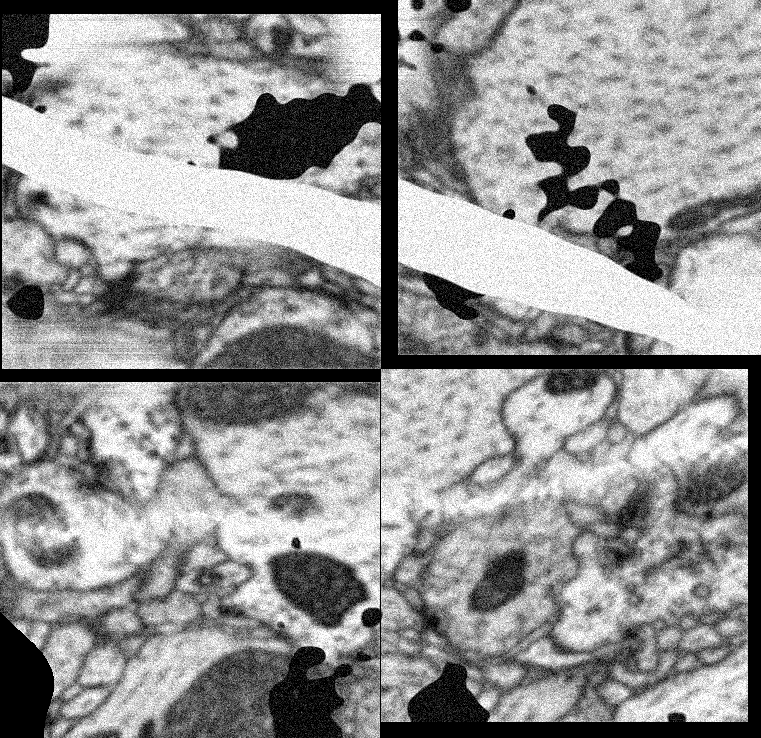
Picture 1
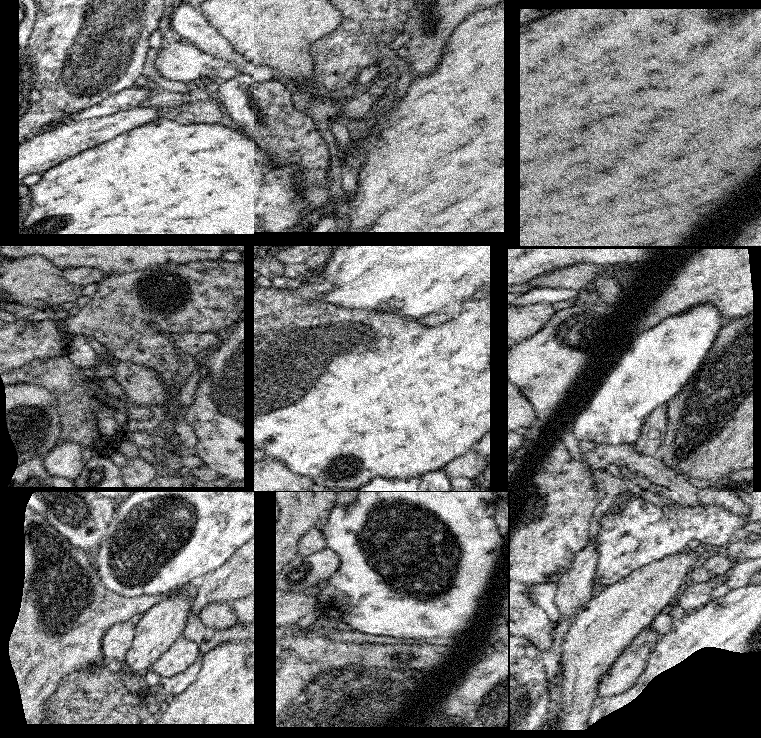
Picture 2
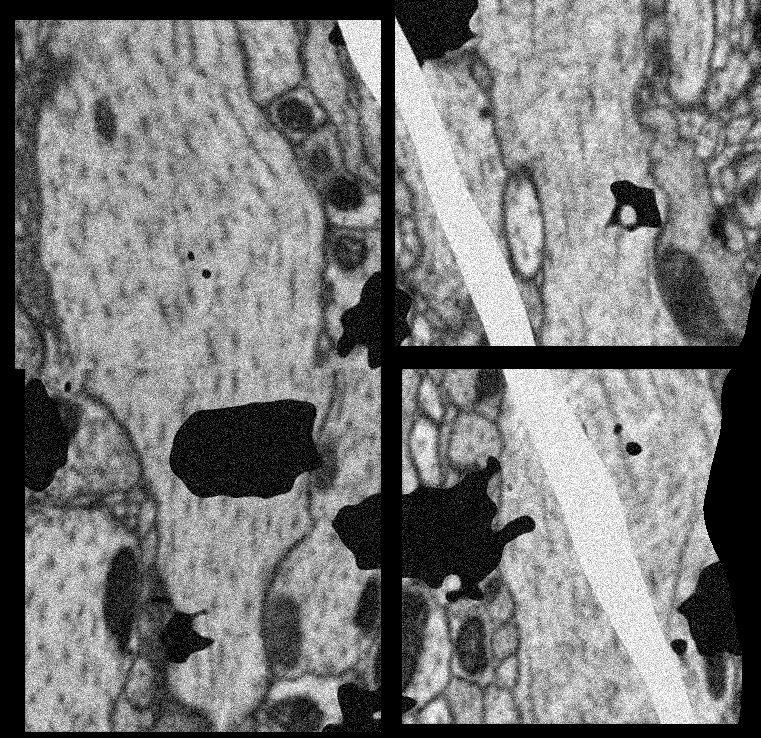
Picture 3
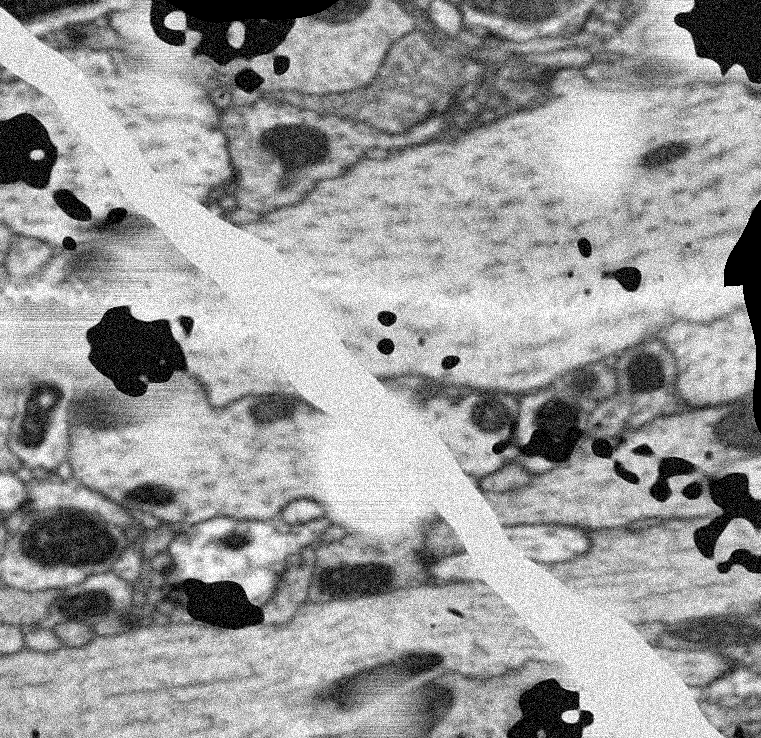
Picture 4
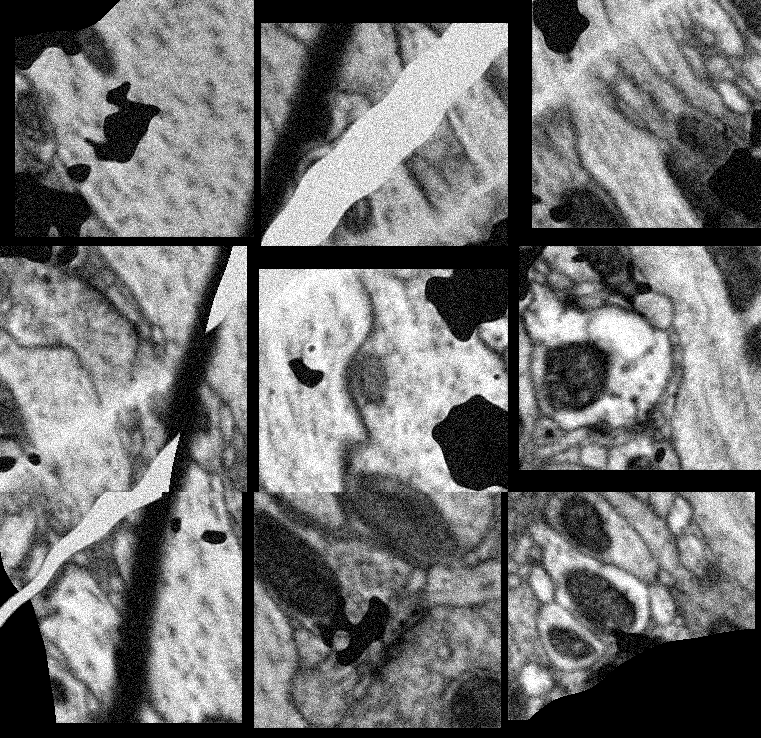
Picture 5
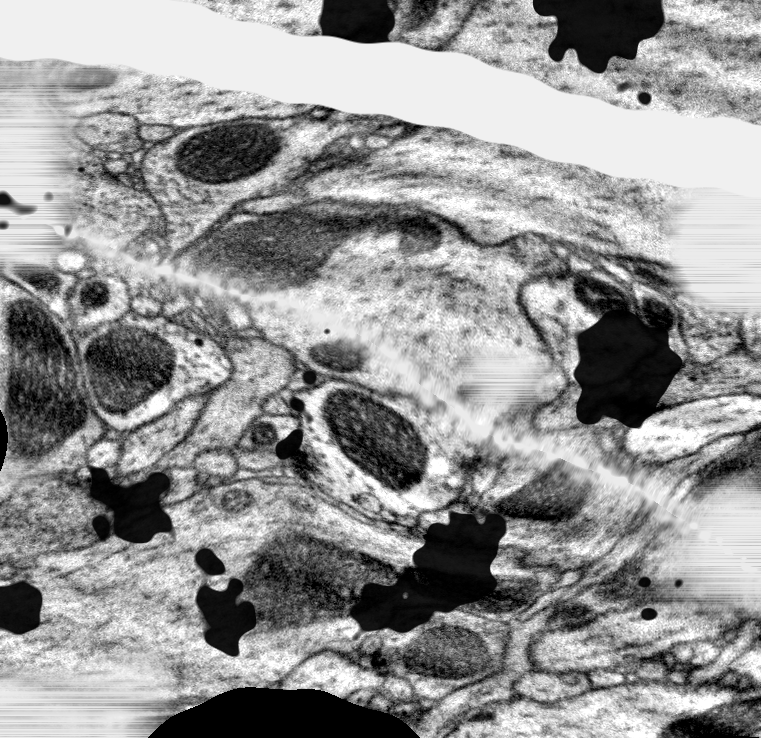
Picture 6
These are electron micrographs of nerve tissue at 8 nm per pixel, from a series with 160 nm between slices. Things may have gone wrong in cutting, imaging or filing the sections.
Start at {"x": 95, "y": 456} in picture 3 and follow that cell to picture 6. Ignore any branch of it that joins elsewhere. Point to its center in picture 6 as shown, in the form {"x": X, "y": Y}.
{"x": 198, "y": 173}

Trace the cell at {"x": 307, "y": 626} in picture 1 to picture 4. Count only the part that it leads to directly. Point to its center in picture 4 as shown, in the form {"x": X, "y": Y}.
{"x": 229, "y": 570}

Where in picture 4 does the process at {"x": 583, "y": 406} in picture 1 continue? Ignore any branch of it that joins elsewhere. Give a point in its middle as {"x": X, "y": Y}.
{"x": 476, "y": 436}

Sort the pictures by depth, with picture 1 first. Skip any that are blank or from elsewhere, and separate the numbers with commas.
1, 2, 6, 5, 4, 3

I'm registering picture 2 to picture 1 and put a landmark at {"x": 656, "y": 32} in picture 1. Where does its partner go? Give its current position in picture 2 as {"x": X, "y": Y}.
{"x": 610, "y": 54}

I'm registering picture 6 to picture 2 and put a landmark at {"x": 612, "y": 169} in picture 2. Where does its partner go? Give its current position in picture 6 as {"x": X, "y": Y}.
{"x": 685, "y": 74}

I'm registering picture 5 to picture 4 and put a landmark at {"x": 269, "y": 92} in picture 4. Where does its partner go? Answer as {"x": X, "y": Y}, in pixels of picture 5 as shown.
{"x": 137, "y": 452}

